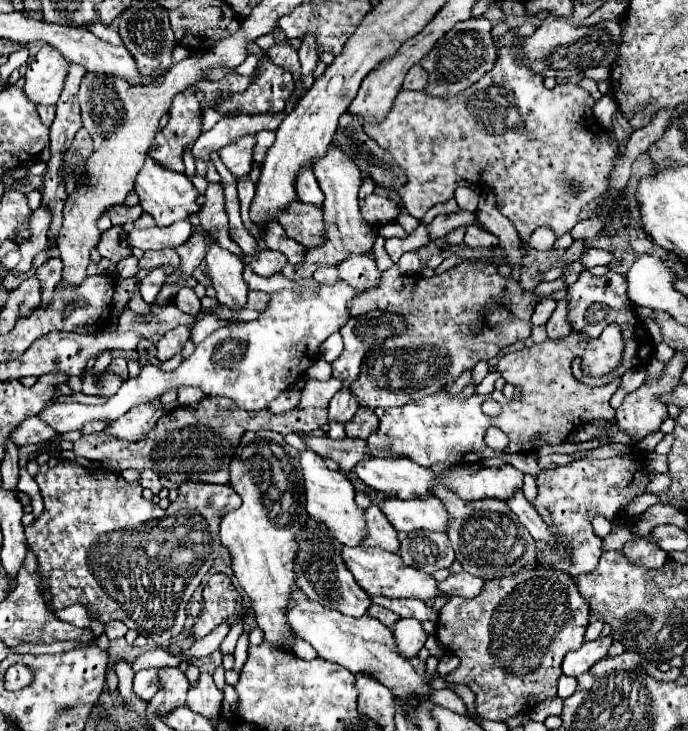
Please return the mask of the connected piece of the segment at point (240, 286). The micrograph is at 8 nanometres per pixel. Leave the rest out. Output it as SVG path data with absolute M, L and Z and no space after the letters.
M217 241L207 245L207 275L213 281L217 291L217 301L229 305L231 309L239 309L245 305L245 295L249 293L247 283L243 281L243 263L237 255L221 247Z

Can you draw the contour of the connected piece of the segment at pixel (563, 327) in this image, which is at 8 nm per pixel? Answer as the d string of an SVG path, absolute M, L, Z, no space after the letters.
M563 297L561 301L557 301L557 309L547 321L547 337L549 339L565 337L565 333L569 331L571 331L571 323L567 319L567 297Z

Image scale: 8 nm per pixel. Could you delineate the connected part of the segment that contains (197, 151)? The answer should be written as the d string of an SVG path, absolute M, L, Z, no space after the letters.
M263 113L261 117L223 117L213 129L201 133L201 137L191 147L191 155L193 159L201 159L207 163L207 179L219 181L219 173L211 161L211 153L219 153L225 145L241 139L243 135L253 135L261 129L275 131L283 117L285 113Z

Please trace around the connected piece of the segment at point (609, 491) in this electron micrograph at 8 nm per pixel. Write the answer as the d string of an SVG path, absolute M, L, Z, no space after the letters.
M625 453L625 455L617 455L617 457L609 457L609 459L579 459L579 461L573 461L569 465L563 465L563 467L557 467L551 471L541 471L541 475L537 477L539 495L535 499L535 509L547 521L547 525L551 525L551 529L557 533L557 537L561 541L561 549L549 549L549 545L537 545L537 553L541 553L537 563L553 567L553 569L561 569L561 571L569 573L571 577L593 571L597 567L597 561L599 561L603 549L602 540L593 533L591 519L595 515L603 515L609 521L623 519L627 505L635 497L645 493L645 489L653 477L655 475L647 469L645 457L633 455L633 453Z

